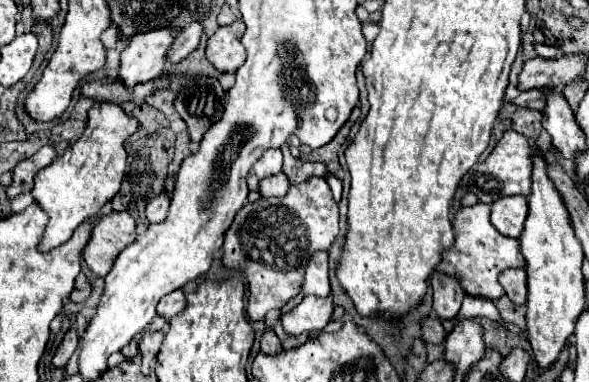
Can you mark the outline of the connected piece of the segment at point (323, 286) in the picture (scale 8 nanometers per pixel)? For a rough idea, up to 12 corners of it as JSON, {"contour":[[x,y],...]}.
{"contour":[[315,253],[305,271],[301,293],[329,295],[329,257]]}

